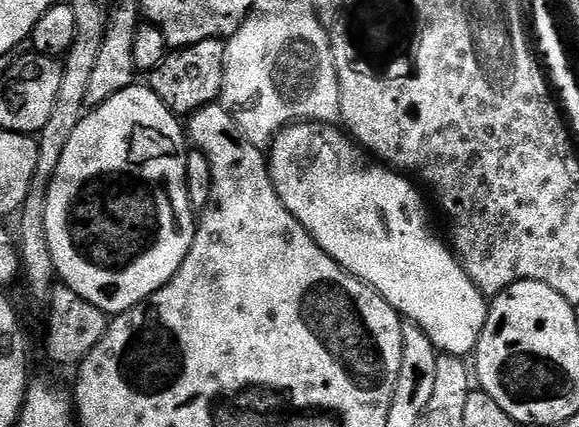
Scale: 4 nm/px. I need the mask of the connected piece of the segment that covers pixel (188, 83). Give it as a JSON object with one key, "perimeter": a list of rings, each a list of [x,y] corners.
{"perimeter":[[[203,40],[194,46],[169,51],[168,56],[158,66],[158,70],[147,73],[146,84],[152,89],[166,107],[181,118],[187,118],[193,112],[202,110],[207,104],[220,100],[220,91],[224,81],[224,40]]]}

